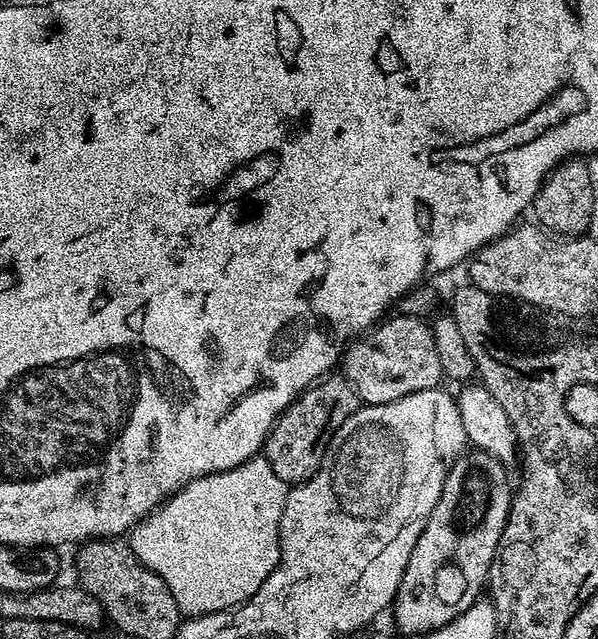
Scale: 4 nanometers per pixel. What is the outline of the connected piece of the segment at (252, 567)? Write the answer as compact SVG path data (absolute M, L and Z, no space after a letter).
M255 456L247 463L235 467L231 471L212 473L206 477L195 479L187 487L183 487L175 496L170 497L164 505L158 507L153 513L146 515L136 527L129 530L127 534L129 550L139 559L139 563L143 563L151 571L155 571L161 576L163 583L167 583L171 595L175 595L175 603L179 603L179 611L186 618L202 617L208 613L232 611L237 606L244 605L246 601L251 599L251 595L255 595L255 591L259 591L259 587L263 587L263 579L267 579L267 575L271 575L271 571L275 571L275 567L279 563L281 558L279 523L283 515L283 503L285 502L286 492L285 481L279 479L279 475L275 475L275 471L271 471L271 463L265 460L264 456Z

